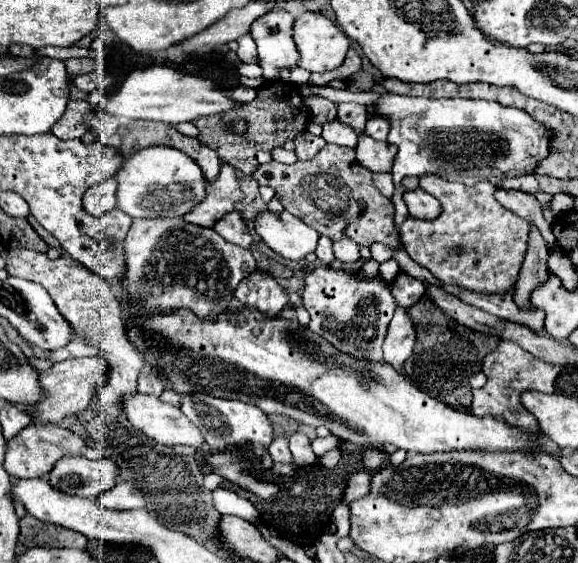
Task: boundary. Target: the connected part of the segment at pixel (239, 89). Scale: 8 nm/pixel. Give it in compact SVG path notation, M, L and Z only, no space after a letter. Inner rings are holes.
M238 85L233 88L232 98L239 100L240 102L250 102L256 97L257 89Z

